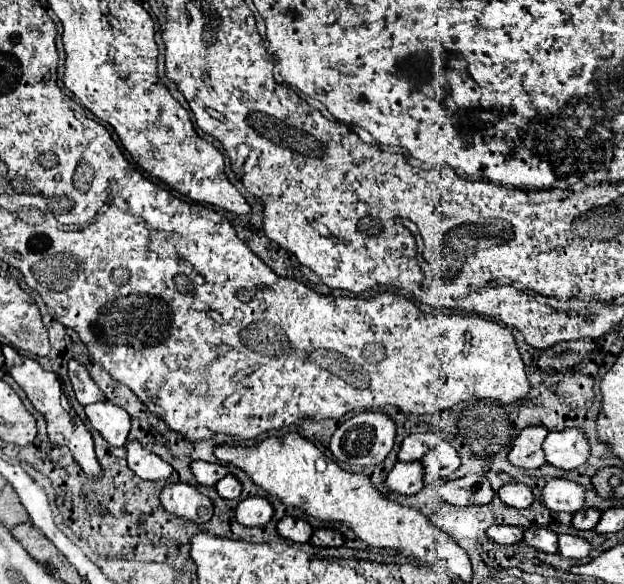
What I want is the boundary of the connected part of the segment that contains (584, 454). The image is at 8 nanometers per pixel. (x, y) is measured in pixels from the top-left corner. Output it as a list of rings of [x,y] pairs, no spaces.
[[[565,428],[561,432],[551,432],[543,442],[545,458],[557,468],[579,468],[587,462],[591,446],[583,430]]]

